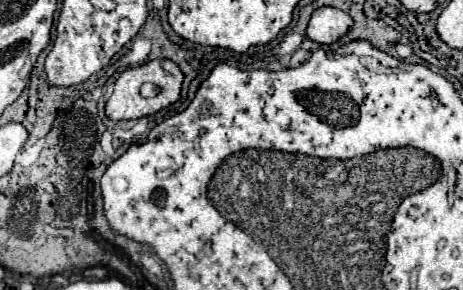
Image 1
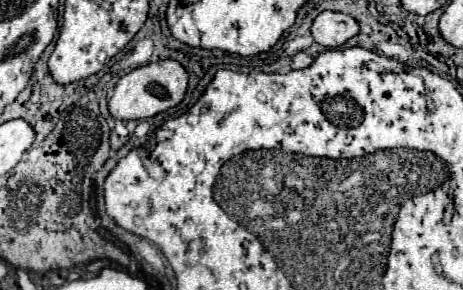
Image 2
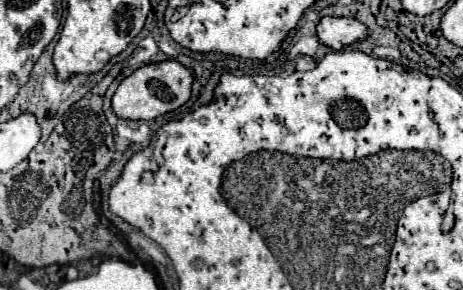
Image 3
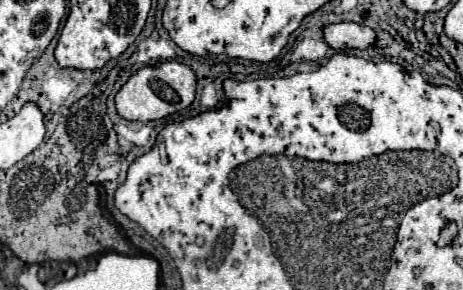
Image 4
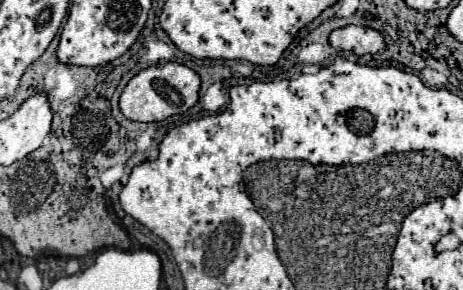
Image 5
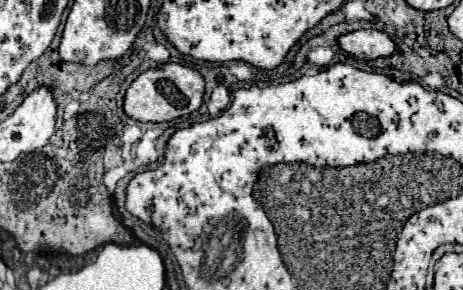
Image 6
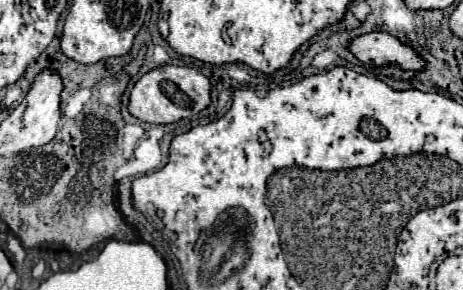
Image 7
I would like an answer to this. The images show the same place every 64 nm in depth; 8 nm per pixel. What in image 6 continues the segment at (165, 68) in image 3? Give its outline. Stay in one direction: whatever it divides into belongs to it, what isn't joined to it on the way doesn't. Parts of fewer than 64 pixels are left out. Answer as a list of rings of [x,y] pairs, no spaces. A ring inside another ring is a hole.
[[[160,64],[142,72],[124,94],[124,112],[128,118],[138,122],[166,122],[180,116],[186,116],[200,108],[204,98],[204,78],[182,64]]]

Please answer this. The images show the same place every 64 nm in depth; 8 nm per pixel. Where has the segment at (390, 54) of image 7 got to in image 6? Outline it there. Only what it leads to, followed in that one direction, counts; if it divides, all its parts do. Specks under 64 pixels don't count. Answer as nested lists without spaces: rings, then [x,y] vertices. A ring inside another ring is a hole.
[[[354,30],[336,38],[336,44],[358,58],[376,60],[380,56],[390,56],[394,52],[394,42],[388,34],[380,30]]]

